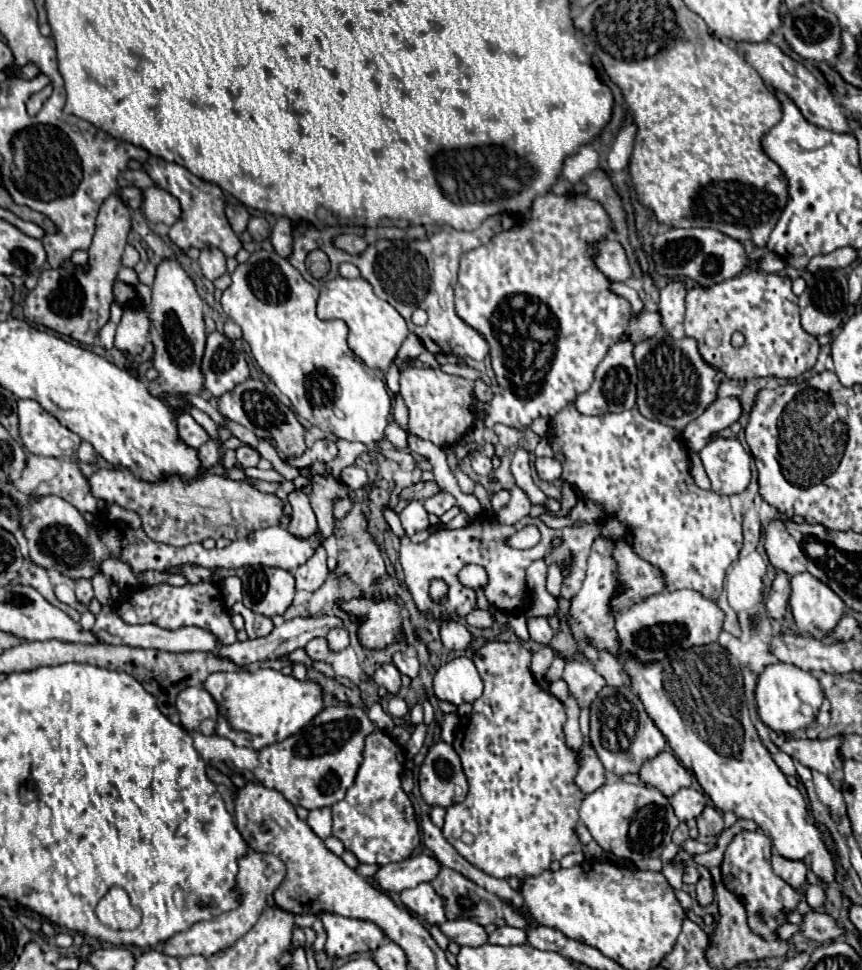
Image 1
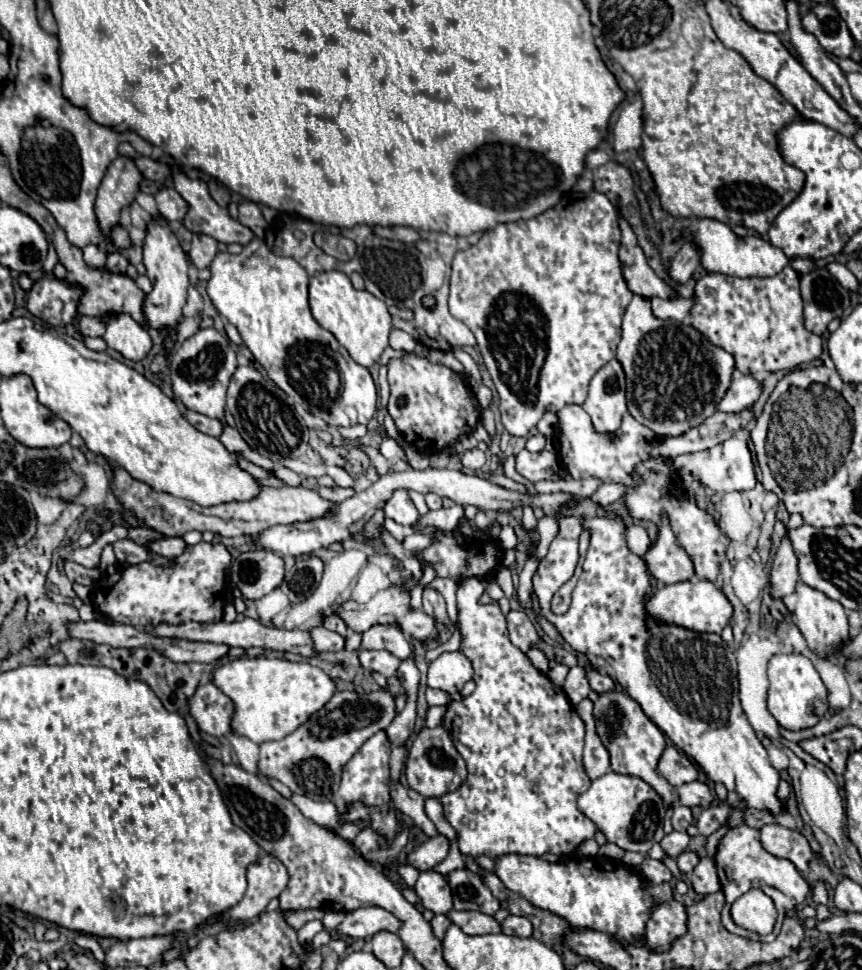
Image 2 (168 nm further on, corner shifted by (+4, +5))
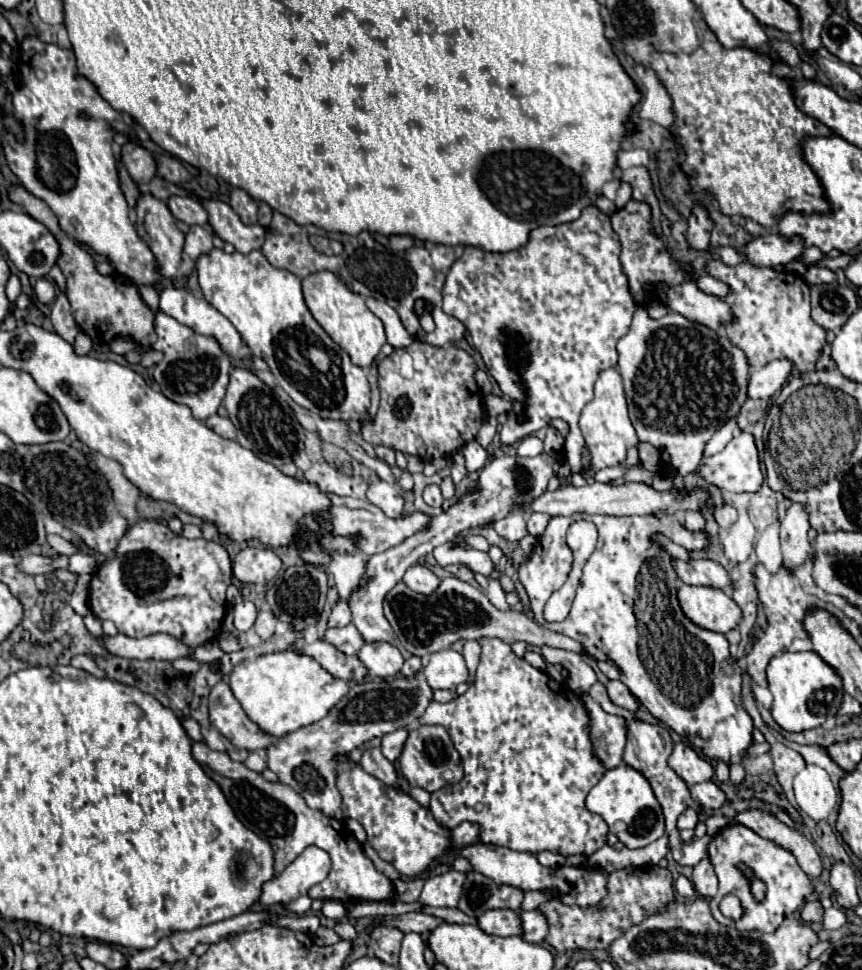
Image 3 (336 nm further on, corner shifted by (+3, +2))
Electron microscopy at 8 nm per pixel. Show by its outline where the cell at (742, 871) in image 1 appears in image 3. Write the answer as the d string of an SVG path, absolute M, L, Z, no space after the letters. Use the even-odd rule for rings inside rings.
M735 823L735 825L729 825L727 829L719 831L711 839L709 859L711 859L713 867L715 867L717 877L719 877L719 893L713 899L709 899L711 913L721 925L733 925L737 931L773 933L781 925L785 915L797 911L813 895L813 885L811 885L809 877L801 871L795 857L789 851L777 847L775 843L759 837L755 831L751 831L745 825ZM741 863L745 863L753 871L755 879L759 879L759 881L763 881L767 885L767 893L765 893L763 901L755 901L755 897L751 895L751 881L739 869ZM723 895L737 895L741 899L741 903L745 907L745 915L739 921L729 921L729 919L725 919L721 915L719 903L723 899Z

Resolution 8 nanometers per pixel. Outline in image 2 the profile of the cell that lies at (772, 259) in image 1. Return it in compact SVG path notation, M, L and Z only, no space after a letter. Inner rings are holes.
M702 218L694 224L688 224L688 238L696 240L700 248L704 248L704 260L702 266L708 272L720 272L726 276L774 276L778 274L790 260L786 254L770 244L768 240L762 240L760 236L736 236L724 222L712 220L712 218Z

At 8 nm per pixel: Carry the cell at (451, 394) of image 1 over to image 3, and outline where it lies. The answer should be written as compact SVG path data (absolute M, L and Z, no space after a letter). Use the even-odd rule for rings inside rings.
M415 341L411 347L405 347L405 349L397 349L393 351L389 357L385 357L381 363L379 363L379 389L381 389L381 405L379 405L379 411L377 411L377 417L373 423L365 423L363 425L363 439L371 445L387 445L387 447L393 447L397 451L403 451L403 453L409 453L409 455L415 455L415 457L421 457L421 459L433 459L433 457L451 457L453 451L457 451L467 439L473 439L483 423L483 395L475 383L475 373L477 365L473 361L473 357L455 347L455 345L445 345L445 347L431 347L427 343L421 343L421 341Z

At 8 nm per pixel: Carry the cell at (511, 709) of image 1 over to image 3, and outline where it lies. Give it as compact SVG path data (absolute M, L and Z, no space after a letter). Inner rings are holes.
M479 639L477 641L481 645L481 661L479 661L479 667L477 667L477 673L475 673L475 685L471 685L461 697L449 701L449 703L429 703L425 715L421 715L419 723L421 725L431 725L431 723L439 723L443 725L453 743L455 743L455 749L459 751L461 755L461 763L463 763L463 769L465 769L465 777L455 783L455 785L447 785L443 787L441 791L435 791L431 793L431 813L433 817L437 819L437 823L441 823L443 827L447 829L453 829L459 825L459 821L471 821L471 823L477 823L479 825L479 841L485 843L485 845L499 845L499 847L509 847L513 851L527 851L527 853L539 853L539 851L551 851L551 853L559 853L563 857L569 857L569 855L591 855L595 853L599 847L605 845L605 837L607 837L607 823L595 815L595 813L589 813L585 809L585 797L589 793L589 789L593 785L597 785L597 771L599 771L599 779L603 777L605 773L605 767L601 765L601 761L597 761L593 757L593 751L591 751L591 741L589 741L589 715L587 715L587 709L581 701L579 695L575 695L571 689L567 689L563 683L553 683L553 679L531 667L525 659L517 657L513 651L511 651L511 645L501 641L501 639Z

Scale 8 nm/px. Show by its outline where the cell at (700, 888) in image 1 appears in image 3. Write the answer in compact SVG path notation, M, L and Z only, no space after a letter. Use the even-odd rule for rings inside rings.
M703 859L699 865L693 867L693 887L701 897L717 895L717 875L709 859Z

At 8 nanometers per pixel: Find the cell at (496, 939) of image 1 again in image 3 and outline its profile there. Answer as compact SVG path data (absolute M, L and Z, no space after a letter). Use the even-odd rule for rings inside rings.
M521 911L521 929L523 939L529 943L541 943L547 935L547 921L539 911Z

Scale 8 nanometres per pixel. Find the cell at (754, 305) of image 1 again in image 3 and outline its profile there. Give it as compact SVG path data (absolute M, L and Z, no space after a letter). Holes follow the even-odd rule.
M719 259L707 261L705 271L729 287L729 293L723 299L725 303L729 303L729 307L733 307L733 323L725 325L725 331L727 331L729 341L745 353L751 367L763 367L765 363L771 363L777 359L789 359L795 367L803 363L817 363L825 347L825 329L815 325L809 315L811 311L809 287L801 275L787 273L787 271L775 271L767 267L755 267L751 263L739 263L735 267L729 267L721 263Z

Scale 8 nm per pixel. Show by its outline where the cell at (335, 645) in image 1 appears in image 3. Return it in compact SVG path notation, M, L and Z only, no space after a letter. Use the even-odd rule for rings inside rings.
M339 601L329 615L329 627L345 627L349 623L351 623L351 609L345 601Z

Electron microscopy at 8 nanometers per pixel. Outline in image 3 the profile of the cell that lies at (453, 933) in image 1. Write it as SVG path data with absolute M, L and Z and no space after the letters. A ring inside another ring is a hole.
M495 909L487 911L481 917L477 917L477 925L481 931L487 935L497 935L497 937L511 937L511 935L521 935L521 921L519 913L511 909Z

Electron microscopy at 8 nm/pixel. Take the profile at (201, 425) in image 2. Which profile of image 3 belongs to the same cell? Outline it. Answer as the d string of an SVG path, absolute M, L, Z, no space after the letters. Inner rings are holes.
M211 415L209 419L205 419L205 425L209 429L213 429L217 435L225 437L225 439L235 439L235 427L227 417L219 417L219 415Z

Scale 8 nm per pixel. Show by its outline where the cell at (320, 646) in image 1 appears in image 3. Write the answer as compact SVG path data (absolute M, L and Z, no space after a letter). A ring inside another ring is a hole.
M347 625L341 629L327 629L325 631L325 641L337 647L345 655L357 655L357 651L363 647L363 639L355 625Z

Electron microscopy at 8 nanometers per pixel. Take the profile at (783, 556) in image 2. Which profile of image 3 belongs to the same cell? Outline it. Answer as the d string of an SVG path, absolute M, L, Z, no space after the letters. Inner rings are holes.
M793 503L785 517L781 519L781 549L783 549L783 563L785 569L795 571L797 567L803 567L809 559L811 543L807 539L809 531L809 519L801 505Z

